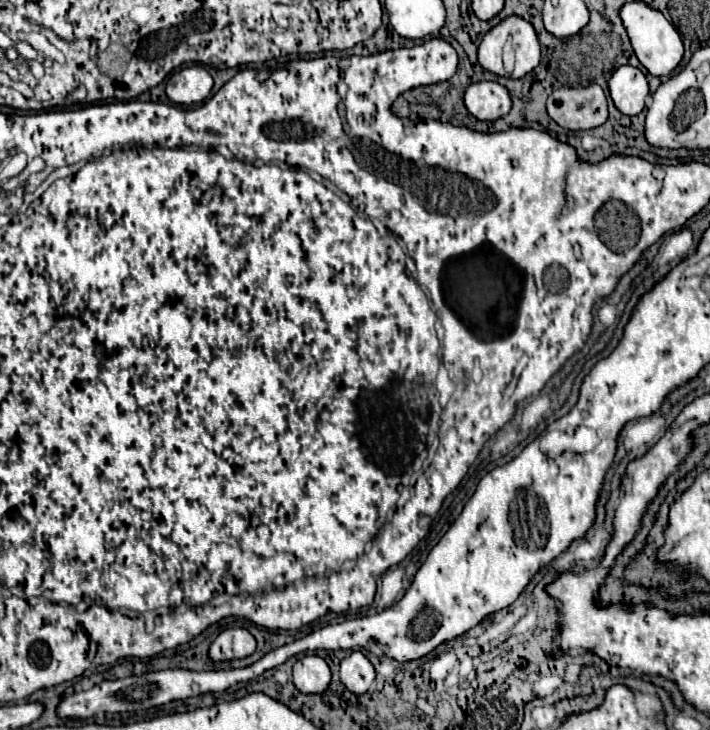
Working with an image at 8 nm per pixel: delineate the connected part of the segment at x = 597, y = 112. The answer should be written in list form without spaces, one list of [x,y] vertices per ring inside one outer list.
[[[590,84],[586,88],[560,88],[560,90],[552,92],[548,98],[548,114],[558,126],[562,126],[566,130],[592,130],[606,122],[608,104],[606,104],[606,96],[598,84]]]

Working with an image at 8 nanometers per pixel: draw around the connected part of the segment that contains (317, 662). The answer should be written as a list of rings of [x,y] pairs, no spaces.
[[[304,656],[294,664],[294,686],[304,692],[324,692],[330,684],[330,668],[320,656]]]

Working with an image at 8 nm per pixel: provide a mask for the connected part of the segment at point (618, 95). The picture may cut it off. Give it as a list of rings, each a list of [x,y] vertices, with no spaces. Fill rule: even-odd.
[[[620,66],[608,80],[610,96],[614,106],[626,114],[636,116],[644,110],[644,102],[648,96],[648,80],[634,66]]]

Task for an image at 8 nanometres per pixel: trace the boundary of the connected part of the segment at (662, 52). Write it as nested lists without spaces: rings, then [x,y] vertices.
[[[644,2],[626,4],[620,10],[620,16],[622,16],[622,22],[624,22],[626,30],[628,30],[632,48],[634,48],[640,64],[652,76],[670,76],[678,68],[678,64],[680,64],[682,56],[684,56],[684,46],[682,46],[680,34],[674,30],[674,26],[662,16],[662,12],[658,12],[654,8],[648,8]]]

